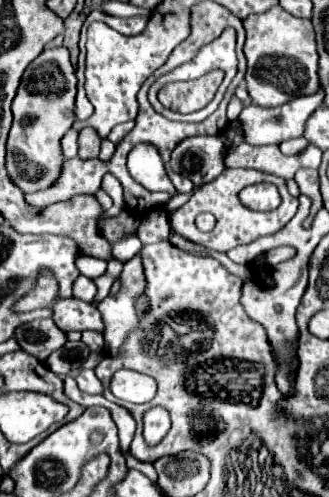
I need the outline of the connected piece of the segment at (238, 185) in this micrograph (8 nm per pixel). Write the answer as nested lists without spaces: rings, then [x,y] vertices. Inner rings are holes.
[[[226,169],[218,179],[214,179],[210,183],[198,187],[196,193],[190,197],[188,203],[184,203],[182,207],[178,207],[178,209],[172,211],[172,215],[170,215],[170,227],[178,235],[182,235],[186,241],[190,241],[190,243],[196,243],[196,245],[202,245],[206,249],[214,249],[214,251],[226,253],[226,251],[230,251],[230,249],[234,249],[238,245],[252,243],[258,237],[278,233],[294,217],[296,209],[298,209],[298,199],[288,193],[286,179],[270,175],[270,173],[262,173],[262,171],[256,171],[256,169]],[[262,181],[278,185],[280,195],[282,195],[282,205],[278,209],[274,209],[274,211],[268,211],[268,213],[250,211],[238,199],[238,191],[244,189],[244,183],[262,183]],[[204,211],[212,212],[216,219],[218,219],[216,227],[210,233],[200,233],[196,229],[196,225],[194,225],[196,215],[200,215]]]

